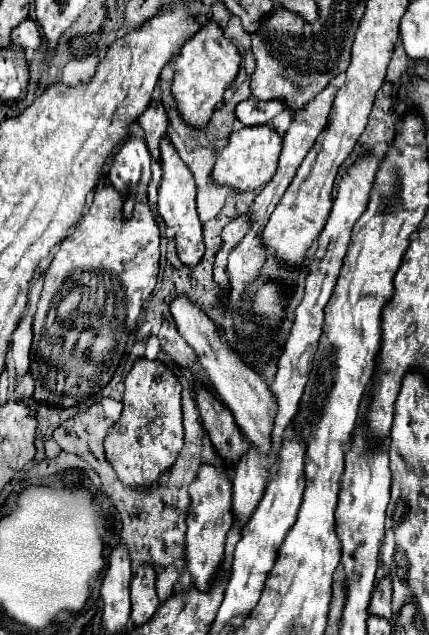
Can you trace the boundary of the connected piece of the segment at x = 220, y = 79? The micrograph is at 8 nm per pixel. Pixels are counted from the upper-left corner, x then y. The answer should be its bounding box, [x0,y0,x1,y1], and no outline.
[172,21,240,127]

